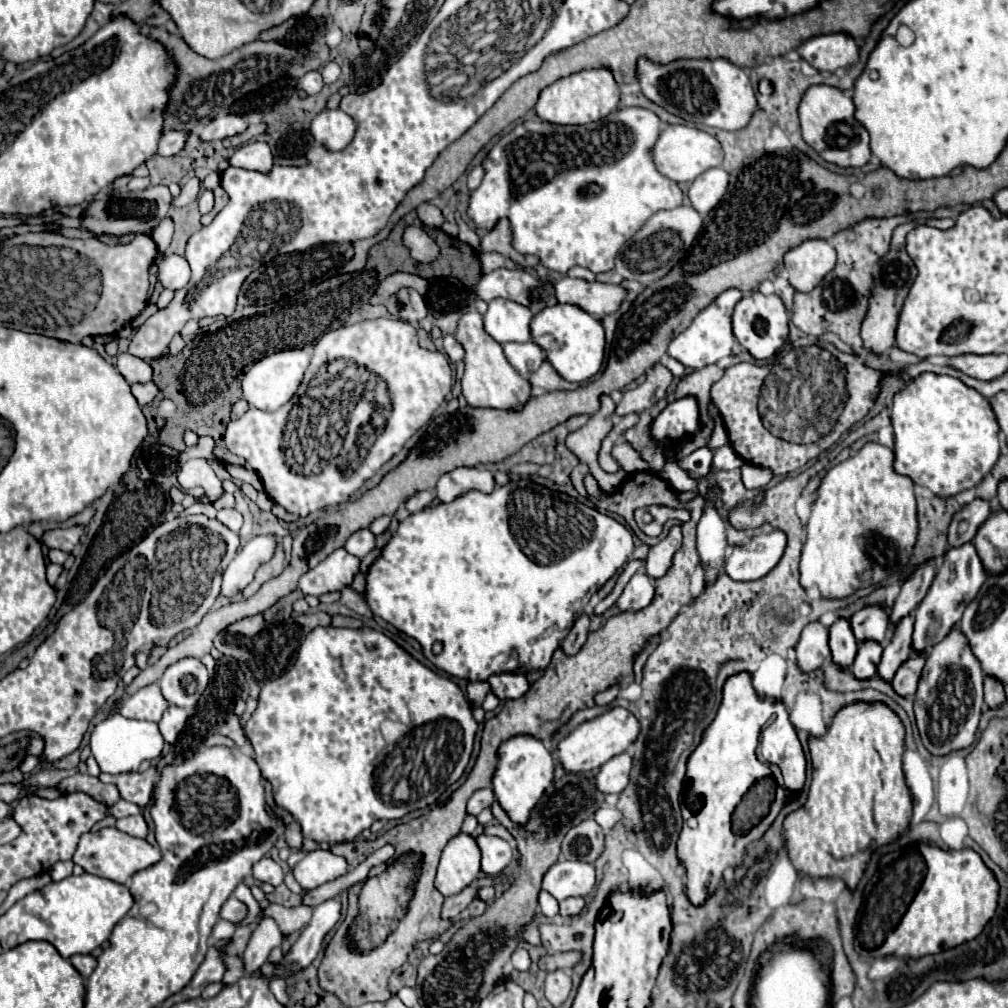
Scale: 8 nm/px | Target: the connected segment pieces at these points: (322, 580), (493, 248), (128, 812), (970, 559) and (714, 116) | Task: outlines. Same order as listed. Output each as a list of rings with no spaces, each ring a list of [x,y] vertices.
[[[334,550],[330,556],[326,556],[326,560],[300,578],[300,590],[312,596],[340,592],[344,586],[350,586],[358,566],[360,558],[354,558],[346,550]]]
[[[498,222],[498,226],[494,226],[494,230],[490,230],[490,232],[480,240],[478,254],[486,254],[486,252],[498,252],[498,254],[502,254],[502,256],[512,258],[512,260],[514,260],[516,264],[520,264],[522,268],[528,268],[526,258],[512,248],[512,232],[510,232],[510,224],[508,224],[508,222]]]
[[[118,800],[112,808],[110,808],[110,812],[112,812],[112,816],[114,818],[126,818],[126,816],[132,816],[132,814],[138,814],[140,812],[140,808],[136,806],[136,804],[132,804],[132,802],[128,802],[128,800]]]
[[[966,542],[958,548],[948,548],[948,552],[942,556],[942,564],[938,566],[932,586],[928,588],[924,600],[914,610],[916,622],[914,622],[912,648],[916,652],[928,650],[934,642],[940,642],[946,636],[946,630],[950,630],[950,626],[960,622],[964,608],[976,598],[984,580],[986,580],[986,570],[972,542]]]
[[[640,56],[636,62],[636,80],[640,84],[642,94],[652,100],[654,104],[662,106],[674,116],[684,118],[686,122],[694,124],[704,124],[704,126],[714,126],[720,130],[740,130],[750,122],[750,114],[756,110],[756,96],[750,84],[750,78],[744,74],[744,70],[736,64],[732,64],[726,58],[678,58],[668,64],[656,64],[646,56]]]

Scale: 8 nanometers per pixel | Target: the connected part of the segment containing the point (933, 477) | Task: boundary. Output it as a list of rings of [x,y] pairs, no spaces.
[[[932,372],[918,374],[894,394],[890,418],[894,428],[894,470],[912,478],[914,484],[928,488],[936,496],[954,496],[978,486],[1000,456],[1000,426],[988,400],[958,378]]]

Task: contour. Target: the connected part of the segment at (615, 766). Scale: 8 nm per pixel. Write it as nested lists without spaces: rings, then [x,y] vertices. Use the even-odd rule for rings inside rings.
[[[618,754],[614,758],[610,758],[596,774],[594,784],[602,794],[620,794],[626,788],[628,782],[628,772],[630,772],[630,756]]]

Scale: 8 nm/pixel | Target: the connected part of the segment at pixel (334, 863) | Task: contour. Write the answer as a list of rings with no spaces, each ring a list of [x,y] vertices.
[[[314,850],[314,852],[308,852],[292,868],[292,874],[304,890],[314,890],[314,888],[346,874],[346,870],[348,870],[348,864],[342,856],[336,856],[328,850]]]

